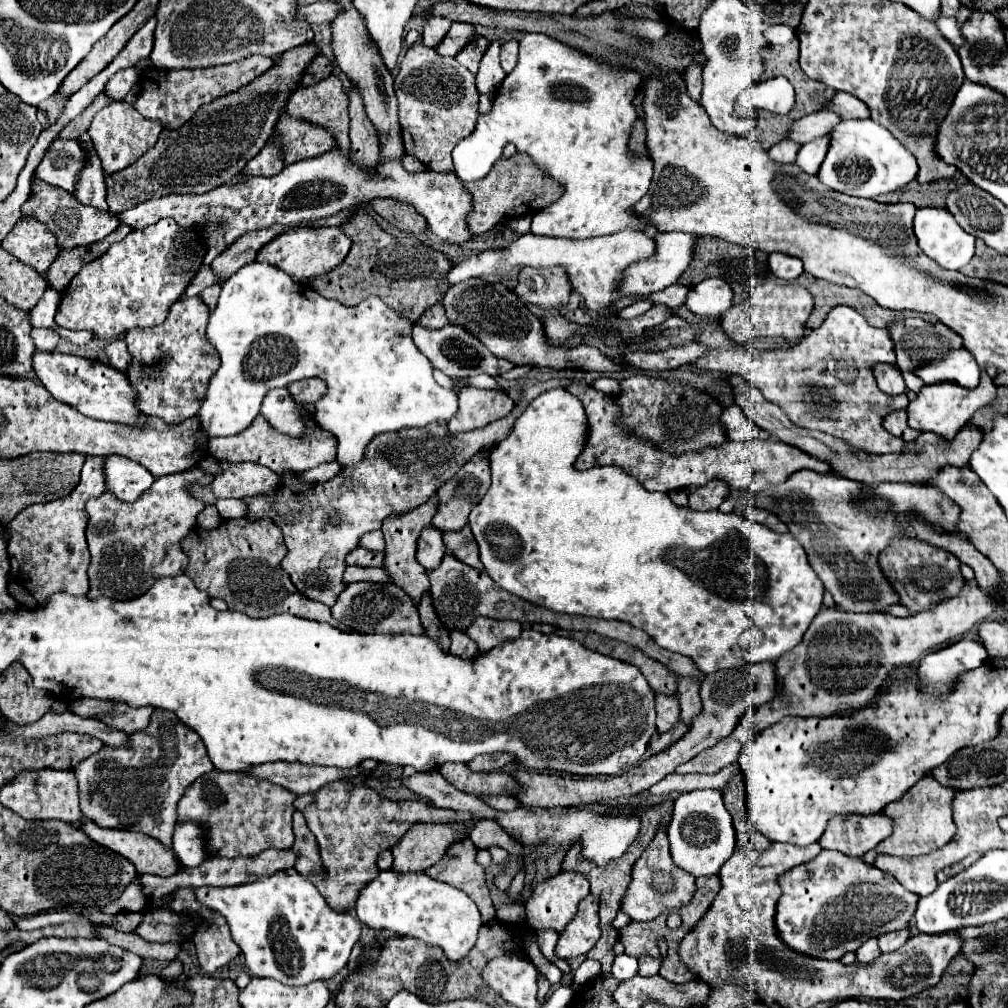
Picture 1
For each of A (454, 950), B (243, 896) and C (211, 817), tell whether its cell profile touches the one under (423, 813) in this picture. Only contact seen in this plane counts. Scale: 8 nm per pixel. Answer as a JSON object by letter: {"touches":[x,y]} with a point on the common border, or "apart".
{"A":{"touches":[362,888]},"B":{"touches":[324,898]},"C":{"touches":[293,804]}}

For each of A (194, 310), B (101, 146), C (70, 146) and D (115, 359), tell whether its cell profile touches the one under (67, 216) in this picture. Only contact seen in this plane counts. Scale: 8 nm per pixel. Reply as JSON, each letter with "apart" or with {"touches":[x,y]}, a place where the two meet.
{"A":"apart","B":"apart","C":{"touches":[52,185]},"D":"apart"}

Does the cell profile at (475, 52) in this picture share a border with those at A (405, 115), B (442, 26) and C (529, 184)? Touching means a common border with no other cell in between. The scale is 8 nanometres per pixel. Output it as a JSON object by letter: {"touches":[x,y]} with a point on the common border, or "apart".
{"A":{"touches":[464,66]},"B":"apart","C":"apart"}

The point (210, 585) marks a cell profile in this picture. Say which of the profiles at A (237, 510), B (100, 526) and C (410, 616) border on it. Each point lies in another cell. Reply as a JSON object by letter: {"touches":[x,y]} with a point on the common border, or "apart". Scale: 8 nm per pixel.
{"A":{"touches":[234,518]},"B":{"touches":[182,548]},"C":{"touches":[338,620]}}

